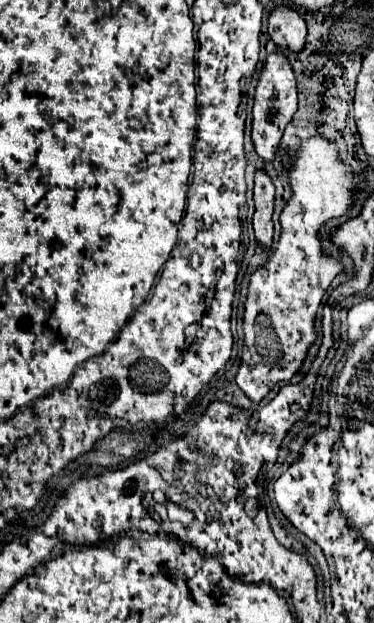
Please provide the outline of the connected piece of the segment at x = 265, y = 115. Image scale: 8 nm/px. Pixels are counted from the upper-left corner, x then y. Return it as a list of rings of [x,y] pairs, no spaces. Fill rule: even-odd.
[[[272,53],[266,57],[266,63],[260,71],[260,81],[256,87],[256,97],[254,97],[254,109],[252,109],[252,141],[256,147],[256,153],[264,161],[274,161],[282,133],[286,125],[292,121],[294,113],[298,109],[298,97],[296,97],[296,79],[292,73],[290,63],[286,61],[284,55]]]

